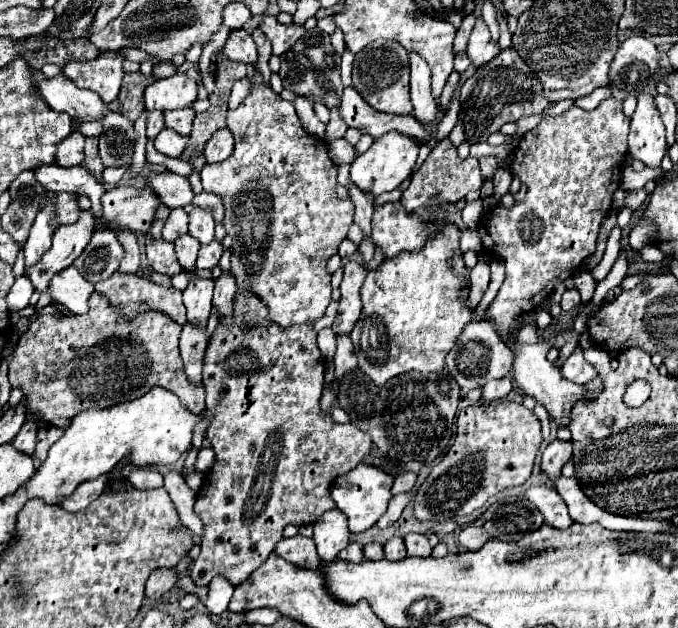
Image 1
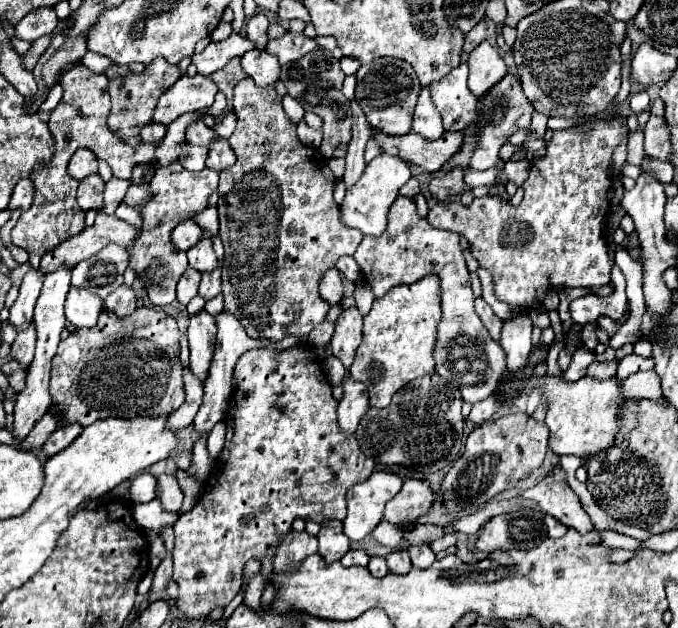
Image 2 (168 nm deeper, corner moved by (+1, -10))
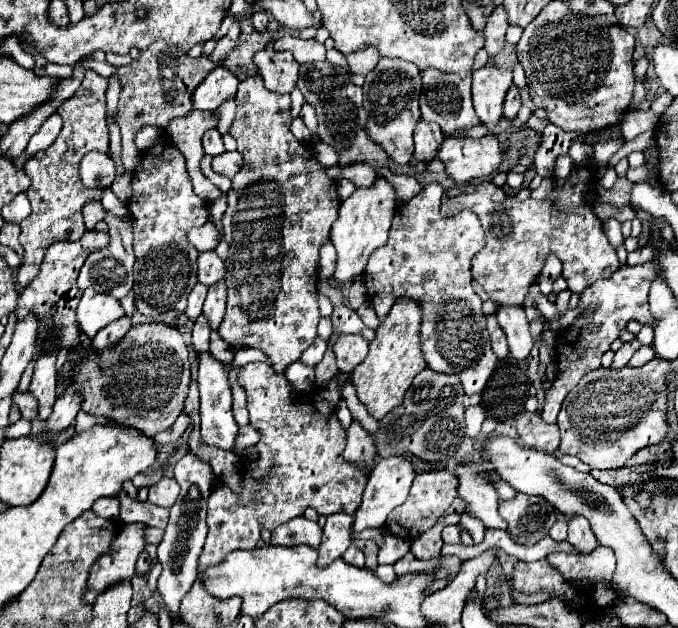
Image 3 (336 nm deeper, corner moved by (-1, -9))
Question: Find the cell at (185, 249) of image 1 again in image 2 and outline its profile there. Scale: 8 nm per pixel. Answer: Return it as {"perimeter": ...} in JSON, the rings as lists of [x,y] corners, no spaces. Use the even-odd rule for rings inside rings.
{"perimeter":[[[187,266],[185,274],[181,276],[181,280],[177,284],[177,300],[181,304],[189,304],[189,300],[197,294],[199,280],[201,280],[201,272],[199,270],[193,270],[191,266]]]}

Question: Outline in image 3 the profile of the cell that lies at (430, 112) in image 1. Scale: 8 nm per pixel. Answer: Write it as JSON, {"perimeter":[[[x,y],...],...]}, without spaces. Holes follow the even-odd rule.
{"perimeter":[[[419,121],[415,129],[415,159],[421,163],[429,163],[437,157],[445,135],[439,125],[431,125],[427,121]]]}

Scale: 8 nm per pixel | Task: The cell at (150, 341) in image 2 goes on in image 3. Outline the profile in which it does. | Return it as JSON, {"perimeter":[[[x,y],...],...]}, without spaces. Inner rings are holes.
{"perimeter":[[[163,323],[133,325],[117,349],[83,359],[75,381],[83,393],[83,411],[109,417],[153,437],[169,429],[183,411],[191,381],[185,339]]]}

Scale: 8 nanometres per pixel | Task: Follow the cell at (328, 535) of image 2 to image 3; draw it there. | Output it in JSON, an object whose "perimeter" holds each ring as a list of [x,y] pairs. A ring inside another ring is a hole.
{"perimeter":[[[335,513],[327,517],[327,523],[323,527],[323,541],[317,549],[319,567],[333,563],[347,551],[347,547],[351,545],[351,523],[353,523],[353,515],[347,513]]]}

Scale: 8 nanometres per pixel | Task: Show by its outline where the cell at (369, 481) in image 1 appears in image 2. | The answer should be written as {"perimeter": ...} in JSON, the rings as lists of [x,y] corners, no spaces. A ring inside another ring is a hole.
{"perimeter":[[[373,472],[365,482],[347,492],[347,518],[343,532],[351,540],[363,540],[383,520],[385,504],[401,490],[403,480],[389,472]]]}

